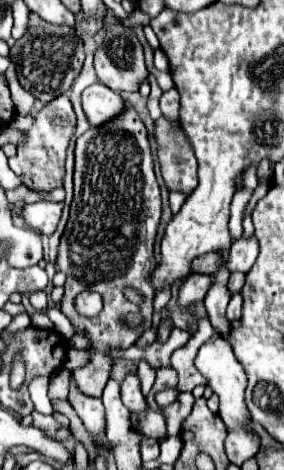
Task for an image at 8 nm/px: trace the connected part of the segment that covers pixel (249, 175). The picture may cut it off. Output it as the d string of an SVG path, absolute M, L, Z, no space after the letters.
M257 164L249 166L243 174L243 188L249 188L249 190L255 190L257 188Z

